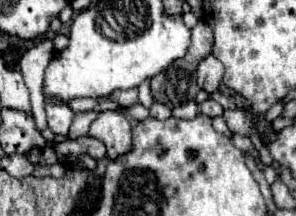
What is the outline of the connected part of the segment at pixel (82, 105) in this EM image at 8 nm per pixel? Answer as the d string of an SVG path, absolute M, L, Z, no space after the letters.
M73 99L67 103L73 111L107 111L107 109L121 109L125 111L119 103L111 101L111 99Z

